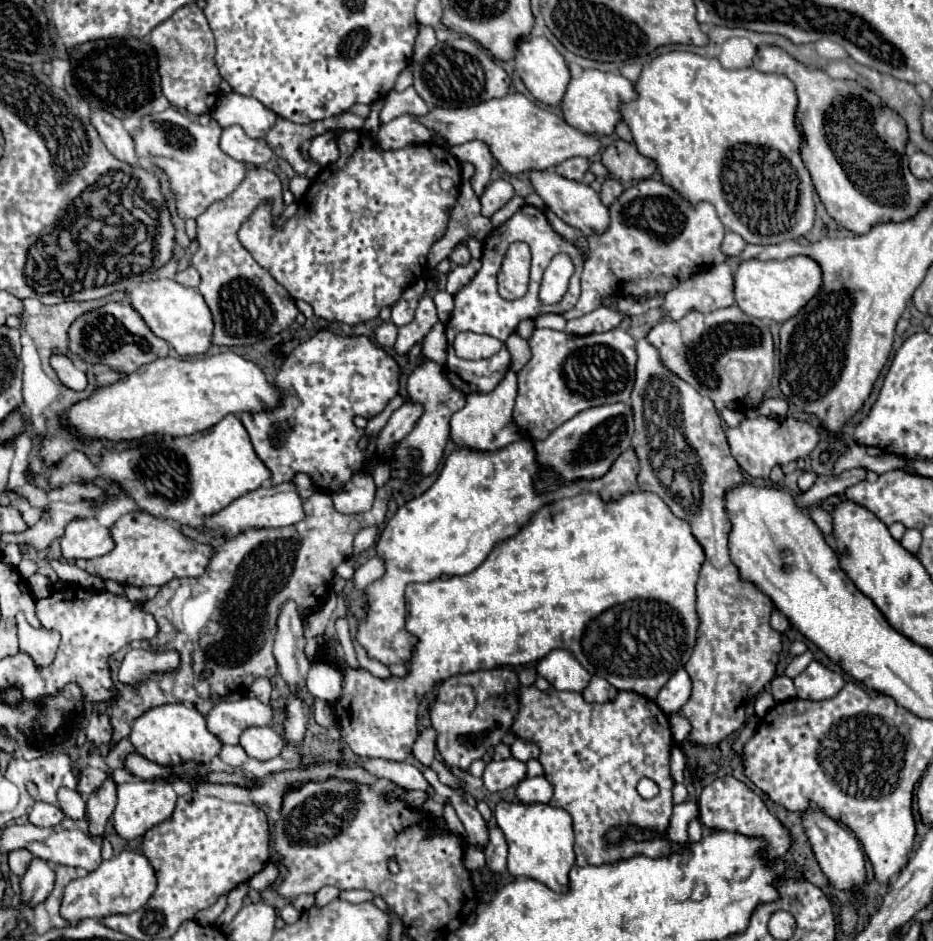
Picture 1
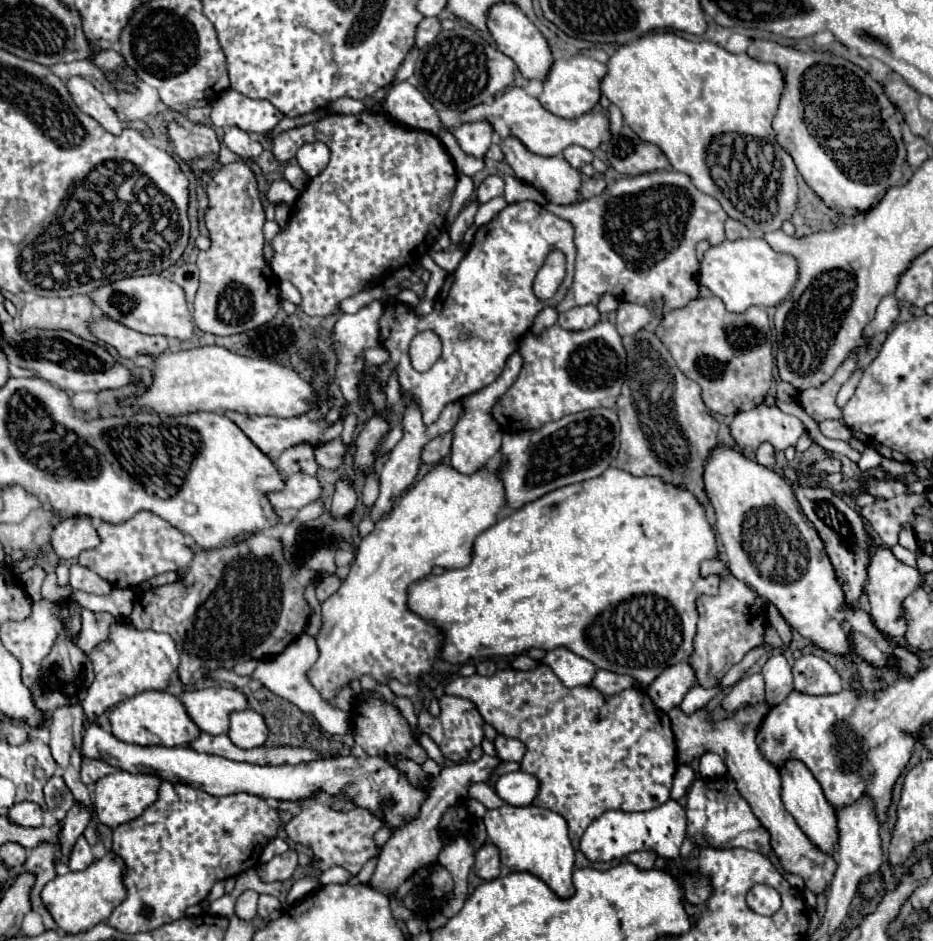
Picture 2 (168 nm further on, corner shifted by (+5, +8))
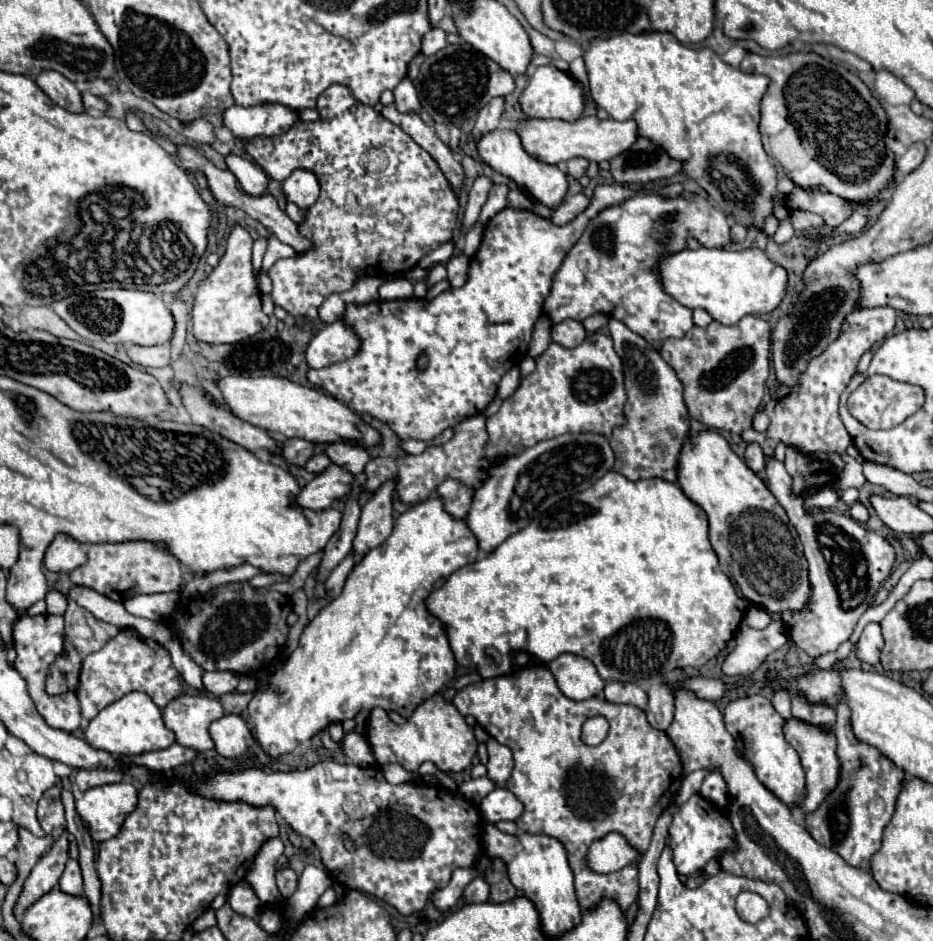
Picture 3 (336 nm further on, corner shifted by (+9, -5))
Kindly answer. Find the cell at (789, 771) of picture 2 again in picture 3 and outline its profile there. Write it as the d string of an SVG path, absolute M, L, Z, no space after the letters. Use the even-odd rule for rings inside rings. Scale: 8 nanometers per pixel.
M750 695L744 699L730 701L724 709L726 729L738 739L742 737L744 753L754 765L756 777L788 807L798 807L806 795L806 779L804 769L800 765L800 757L790 743L786 743L782 735L784 719L774 711L768 695Z

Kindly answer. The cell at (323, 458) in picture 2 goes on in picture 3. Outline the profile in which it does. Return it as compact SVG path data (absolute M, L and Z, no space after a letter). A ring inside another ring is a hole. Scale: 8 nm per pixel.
M320 453L320 455L314 455L306 465L304 465L304 469L306 471L310 471L310 473L322 473L324 469L328 469L332 465L332 461L328 459L328 455L324 455L324 453Z

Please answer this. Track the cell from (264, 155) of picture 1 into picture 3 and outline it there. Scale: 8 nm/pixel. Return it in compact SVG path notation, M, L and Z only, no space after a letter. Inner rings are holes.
M228 153L226 155L226 167L236 175L240 187L248 193L248 195L262 195L266 193L266 185L268 185L268 177L266 173L250 159L242 157L242 155L234 155Z

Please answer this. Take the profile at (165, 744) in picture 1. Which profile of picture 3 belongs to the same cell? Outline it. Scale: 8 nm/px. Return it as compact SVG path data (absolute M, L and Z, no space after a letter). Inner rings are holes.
M128 693L116 703L102 709L84 729L84 737L94 749L108 751L112 755L142 755L176 743L176 735L164 727L162 711L144 693Z

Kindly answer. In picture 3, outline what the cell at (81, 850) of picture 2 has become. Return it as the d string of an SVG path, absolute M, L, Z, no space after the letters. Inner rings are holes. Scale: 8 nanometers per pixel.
M70 859L66 863L66 869L60 877L60 889L64 893L70 895L82 895L84 893L84 883L82 883L82 875L80 875L80 865L76 859Z

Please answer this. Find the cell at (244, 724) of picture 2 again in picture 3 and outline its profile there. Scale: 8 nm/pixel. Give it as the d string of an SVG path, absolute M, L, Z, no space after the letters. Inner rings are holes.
M224 715L222 719L214 721L210 725L210 735L214 739L216 751L226 759L238 759L244 755L248 741L252 739L246 721L238 715Z

